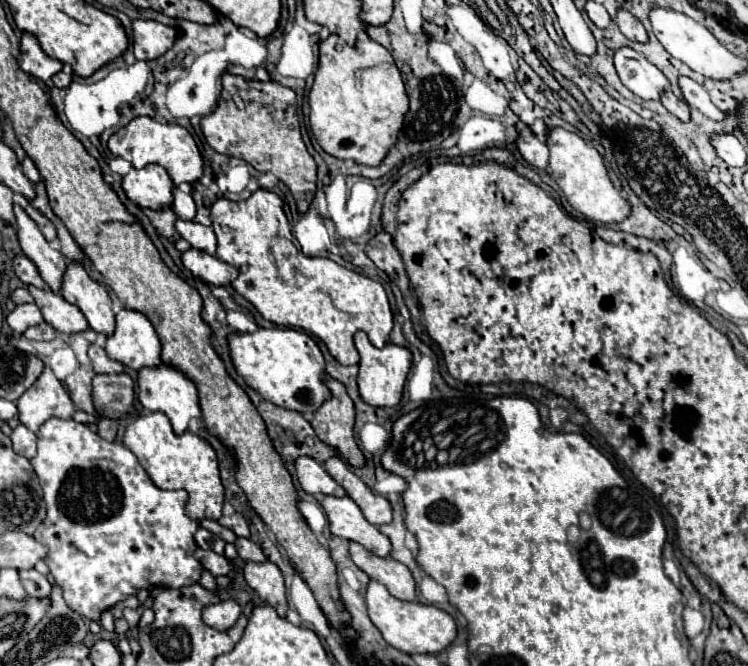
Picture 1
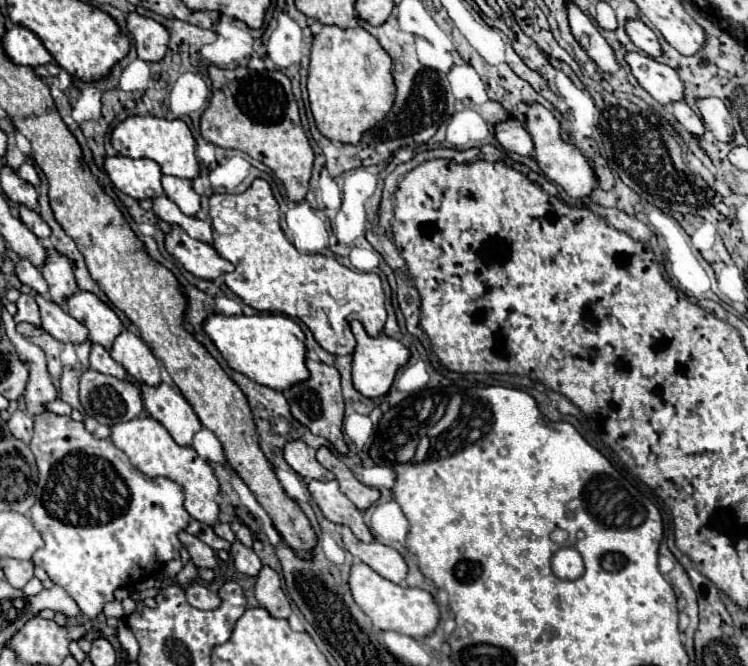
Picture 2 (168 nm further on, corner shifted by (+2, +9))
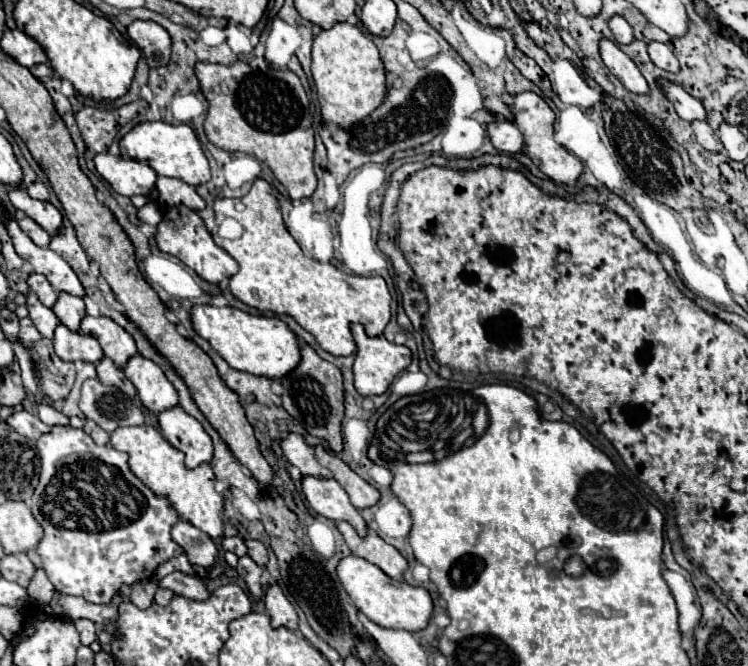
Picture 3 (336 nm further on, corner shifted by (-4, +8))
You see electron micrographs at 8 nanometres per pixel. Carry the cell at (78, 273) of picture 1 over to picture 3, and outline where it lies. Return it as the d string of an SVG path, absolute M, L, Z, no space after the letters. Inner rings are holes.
M86 316L82 320L80 332L84 332L86 336L94 336L102 346L104 356L108 356L118 368L124 368L128 360L138 354L134 338L110 318Z

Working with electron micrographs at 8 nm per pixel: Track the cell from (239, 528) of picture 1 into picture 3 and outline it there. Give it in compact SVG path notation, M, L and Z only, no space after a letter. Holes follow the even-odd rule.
M246 540L248 546L248 556L258 564L258 566L266 566L268 564L268 552L264 548L262 542L258 540Z

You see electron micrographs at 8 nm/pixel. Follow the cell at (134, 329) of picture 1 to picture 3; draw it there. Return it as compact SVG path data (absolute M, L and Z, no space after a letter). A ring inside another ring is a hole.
M136 354L134 358L130 358L128 366L124 368L124 374L136 386L138 398L152 414L158 416L160 412L178 406L178 392L168 382L160 366L152 360Z

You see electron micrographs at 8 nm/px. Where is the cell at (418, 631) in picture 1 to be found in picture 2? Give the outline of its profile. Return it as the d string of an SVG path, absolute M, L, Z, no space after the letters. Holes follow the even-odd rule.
M366 563L352 565L348 583L350 583L350 591L354 595L354 601L370 617L372 625L380 631L396 631L396 633L402 633L402 635L408 635L414 639L422 639L422 637L428 637L430 633L434 633L434 629L440 623L440 609L428 591L396 585L396 583L380 577Z

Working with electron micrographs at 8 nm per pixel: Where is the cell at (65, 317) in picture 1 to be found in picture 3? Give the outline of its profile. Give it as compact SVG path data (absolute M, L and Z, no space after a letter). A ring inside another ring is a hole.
M58 326L54 334L54 350L64 362L92 362L98 364L104 358L104 352L96 338L84 336L82 332L66 330L66 326Z

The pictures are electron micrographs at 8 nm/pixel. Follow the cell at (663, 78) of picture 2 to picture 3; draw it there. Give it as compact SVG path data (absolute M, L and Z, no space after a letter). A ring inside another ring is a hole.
M660 80L660 84L662 84L668 100L674 104L674 108L682 120L686 120L686 122L708 120L702 102L698 102L696 98L690 98L690 94L686 94L686 90L682 90L682 86L676 86L668 80Z

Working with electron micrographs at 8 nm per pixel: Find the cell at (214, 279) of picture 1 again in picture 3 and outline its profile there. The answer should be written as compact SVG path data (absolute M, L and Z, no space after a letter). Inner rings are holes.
M184 204L162 210L162 220L156 226L154 240L156 240L156 246L160 248L160 252L176 256L178 260L182 260L188 268L192 268L206 282L220 284L224 278L230 278L238 272L238 262L212 240L210 232L206 230L206 224L198 216L198 212L184 206Z

